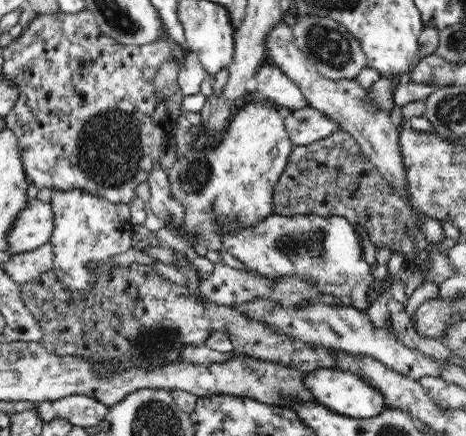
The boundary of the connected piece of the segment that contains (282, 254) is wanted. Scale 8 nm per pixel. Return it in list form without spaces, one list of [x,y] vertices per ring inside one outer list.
[[[272,213],[255,224],[224,230],[220,239],[222,250],[240,260],[247,270],[274,278],[296,274],[312,280],[318,286],[320,295],[338,296],[343,300],[342,305],[368,309],[364,298],[373,280],[370,265],[362,259],[360,233],[344,217],[284,217]]]

